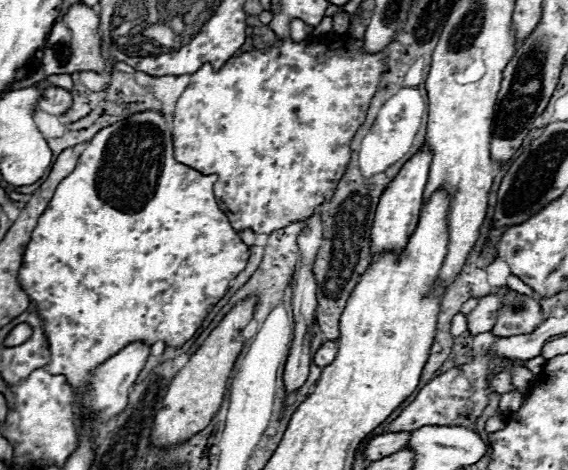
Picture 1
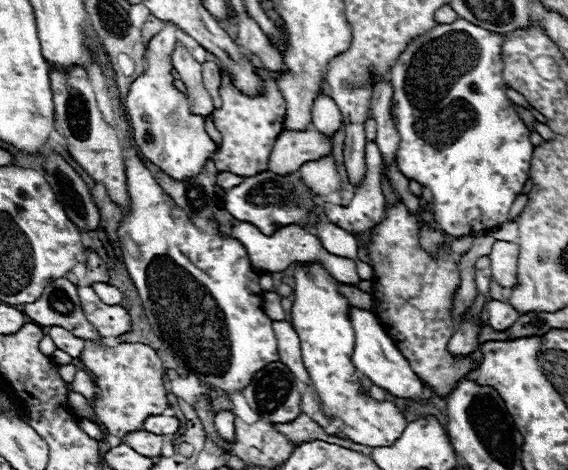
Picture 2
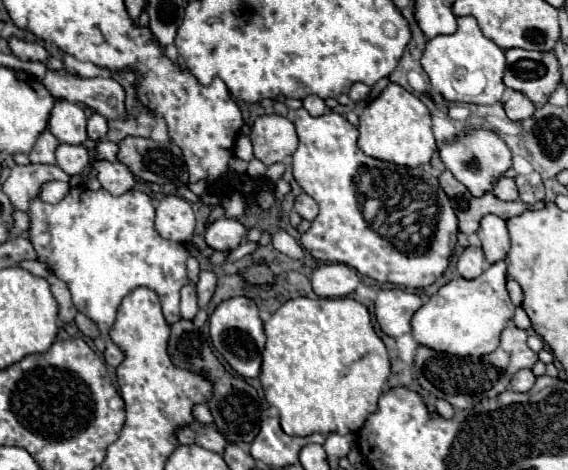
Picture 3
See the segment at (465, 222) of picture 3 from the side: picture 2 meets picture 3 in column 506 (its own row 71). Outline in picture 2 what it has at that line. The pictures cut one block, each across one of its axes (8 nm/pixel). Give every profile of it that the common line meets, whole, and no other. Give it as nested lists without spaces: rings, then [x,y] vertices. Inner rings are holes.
[[[204,62],[202,64],[202,80],[204,88],[208,88],[210,96],[218,100],[218,90],[220,90],[220,68],[214,62]]]

